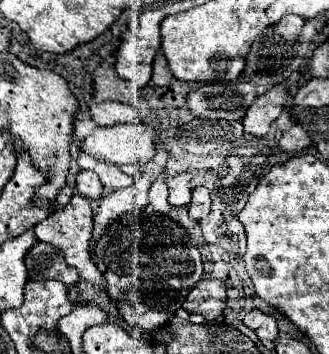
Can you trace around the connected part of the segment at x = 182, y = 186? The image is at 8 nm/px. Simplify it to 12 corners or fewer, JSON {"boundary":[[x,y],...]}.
{"boundary":[[189,174],[167,178],[171,206],[191,202]]}

